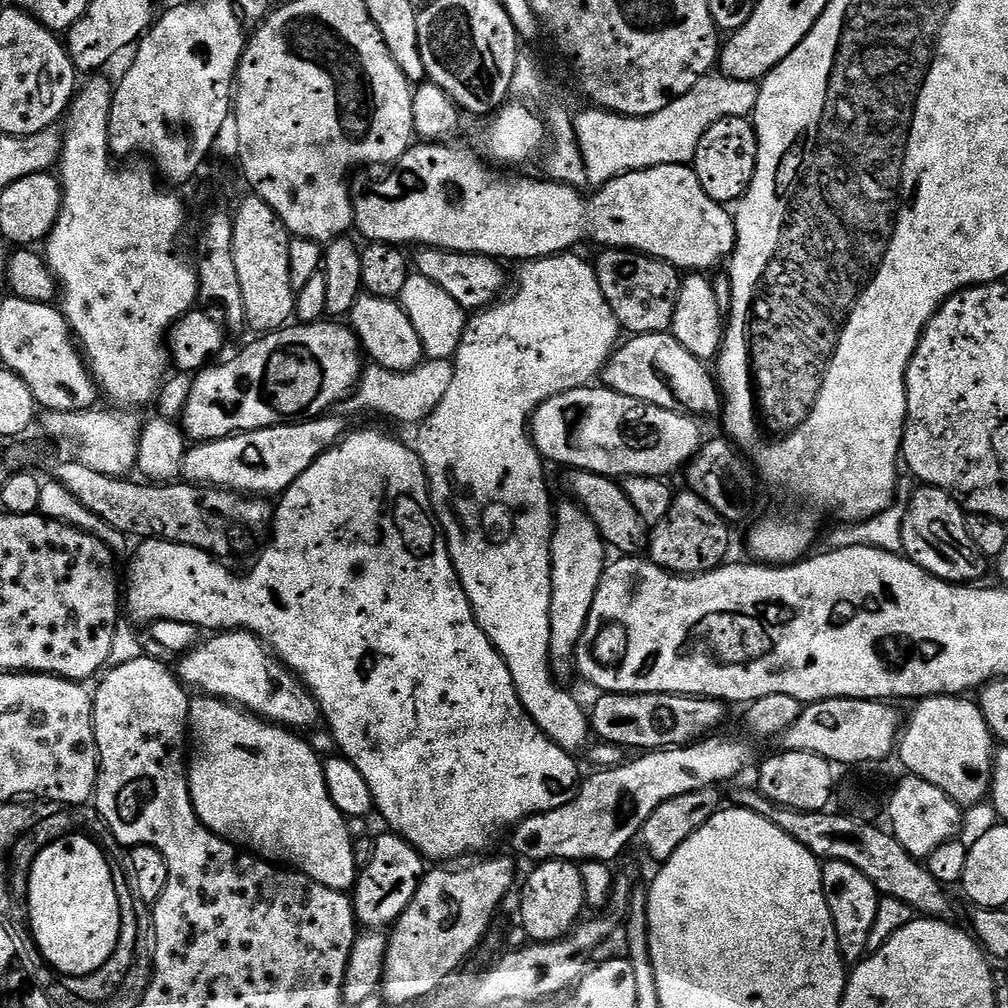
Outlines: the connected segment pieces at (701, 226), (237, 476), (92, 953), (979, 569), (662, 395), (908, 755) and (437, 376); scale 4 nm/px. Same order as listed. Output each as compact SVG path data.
M416 142L413 143L412 147L408 149L407 154L405 154L404 159L399 161L398 169L400 168L400 177L397 178L396 181L392 180L384 180L381 184L372 184L368 188L368 192L364 192L361 194L353 195L352 198L352 211L351 215L353 217L356 216L356 228L361 232L362 235L365 236L365 241L374 243L374 244L395 244L397 246L405 246L404 244L416 244L415 246L423 246L425 248L445 248L448 252L470 252L474 256L490 256L493 258L501 258L500 256L505 256L508 260L516 260L515 262L523 262L525 260L541 260L543 256L559 256L561 254L567 253L571 248L575 246L575 244L583 243L583 242L591 242L595 245L603 246L605 249L610 248L623 248L625 250L631 250L633 252L640 252L644 256L652 256L656 260L664 260L668 264L673 264L675 268L678 270L683 270L688 274L708 274L713 270L711 268L716 268L720 263L727 261L729 257L731 257L733 250L736 249L736 222L733 216L733 213L729 211L727 207L723 204L719 204L718 202L714 202L714 198L710 198L710 194L706 194L706 190L702 190L702 182L698 182L698 174L696 173L695 167L689 166L687 164L671 164L670 166L654 166L653 168L643 168L642 170L638 170L637 172L627 172L626 174L622 174L618 178L614 178L609 182L609 184L599 185L598 190L593 191L596 192L592 197L587 200L585 193L576 188L571 188L570 185L566 184L558 184L552 179L549 178L541 178L542 180L531 180L528 176L499 176L498 173L492 172L493 165L491 163L483 164L482 161L479 160L478 157L475 156L474 153L471 152L468 148L463 148L460 144L448 144L452 142Z
M336 414L317 416L314 420L301 420L295 424L279 424L253 432L233 432L221 440L201 440L193 443L185 451L184 465L180 468L180 476L187 483L202 484L213 488L226 488L230 492L251 494L261 498L272 498L286 491L294 481L322 454L326 454L344 439L346 427L344 420Z
M76 835L63 836L41 850L28 874L26 907L28 920L32 923L31 939L43 957L43 963L49 969L60 971L64 978L85 976L101 968L114 954L120 933L120 903L114 890L113 865L108 865L103 850L90 837Z
M927 486L917 487L913 492L911 500L908 502L908 512L904 516L902 526L902 542L904 543L903 555L909 560L925 568L931 576L936 576L940 580L947 580L950 584L963 584L965 586L975 585L984 576L984 571L989 571L989 561L970 542L970 534L966 530L968 516L963 508L952 499L949 492L943 492L940 488L930 488Z
M671 331L655 332L654 334L629 335L613 352L609 360L604 364L602 373L603 387L614 390L618 394L626 394L626 398L638 398L647 404L653 404L659 408L665 408L671 412L683 412L693 418L700 416L712 416L721 411L722 393L718 387L717 377L714 375L705 361L698 359L678 338L674 338Z
M959 695L925 696L917 704L898 741L903 771L938 786L961 809L968 810L983 800L985 803L992 787L994 737L979 703L971 704Z
M425 359L423 364L409 372L386 370L382 366L369 363L361 371L360 380L346 401L346 407L352 412L377 412L380 416L389 416L400 424L418 426L442 402L454 378L452 360Z

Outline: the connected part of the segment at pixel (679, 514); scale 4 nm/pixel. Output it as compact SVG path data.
M677 491L672 497L666 518L651 525L646 540L647 559L667 572L682 576L713 572L729 559L728 528L729 521L721 518L714 506L706 506L706 502L702 502L702 498L693 492Z

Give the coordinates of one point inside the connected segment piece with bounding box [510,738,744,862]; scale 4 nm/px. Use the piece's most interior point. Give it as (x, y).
(610, 809)

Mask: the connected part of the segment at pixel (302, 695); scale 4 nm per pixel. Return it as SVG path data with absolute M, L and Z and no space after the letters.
M220 630L209 636L212 637L208 641L205 639L179 657L178 676L189 689L197 688L197 693L229 701L247 711L255 712L257 716L271 723L287 726L292 730L308 730L321 723L320 706L312 693L295 672L291 672L269 651L260 637L243 630Z

